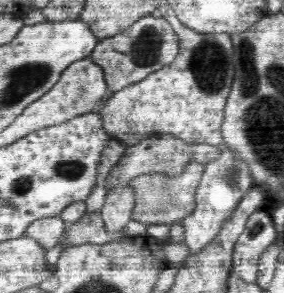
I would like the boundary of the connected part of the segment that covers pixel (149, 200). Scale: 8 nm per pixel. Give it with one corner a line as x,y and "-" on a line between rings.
191,161
187,164
185,170
179,173
177,177
165,177
163,173
151,173
149,176
135,177
133,180
134,197
137,199
134,204
132,218
147,226
151,224
173,224
179,222
182,218
189,215
196,206
196,190
203,174
204,165

